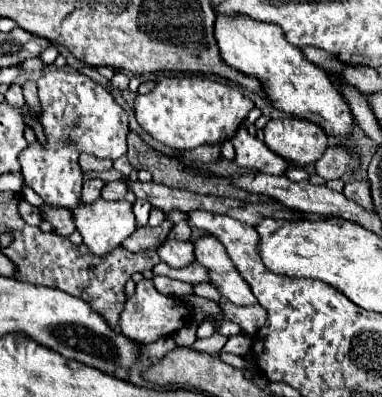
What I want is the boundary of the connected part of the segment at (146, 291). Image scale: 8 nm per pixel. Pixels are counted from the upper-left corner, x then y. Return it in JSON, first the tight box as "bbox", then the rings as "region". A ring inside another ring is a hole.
{"bbox":[120,279,190,345],"region":[[[142,279],[136,285],[134,297],[126,301],[124,311],[120,313],[120,331],[124,335],[130,335],[130,339],[138,339],[138,343],[150,345],[150,343],[158,341],[160,337],[174,335],[178,329],[182,329],[188,323],[188,319],[190,319],[190,311],[184,305],[184,301],[180,301],[176,297],[168,297],[168,295],[158,293],[154,289],[152,281]]]}

